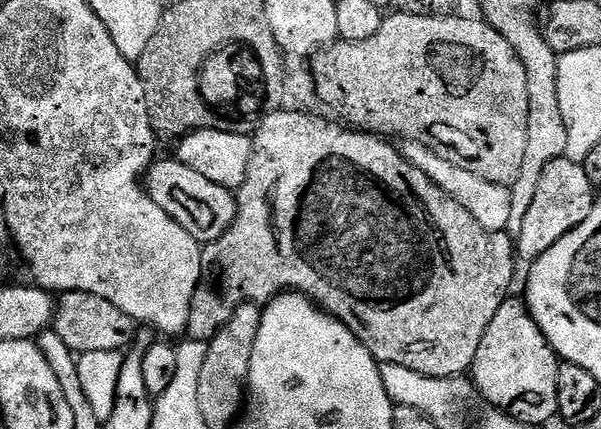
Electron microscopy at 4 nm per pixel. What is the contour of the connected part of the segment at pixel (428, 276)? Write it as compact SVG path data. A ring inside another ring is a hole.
M284 107L269 113L258 123L252 134L251 167L247 167L247 179L243 179L240 189L235 193L235 219L222 237L208 242L202 248L201 282L197 284L195 299L191 299L188 340L208 343L231 319L231 315L240 305L268 303L274 297L292 291L309 298L317 308L343 322L381 365L399 363L399 367L415 371L421 377L460 377L468 374L473 368L475 351L479 351L479 342L483 339L491 319L495 319L495 311L499 311L499 307L510 296L513 268L519 265L514 238L508 232L487 231L487 227L483 227L483 223L479 223L479 219L475 219L475 215L471 215L467 207L455 203L455 199L451 199L447 191L440 189L431 179L427 179L427 175L423 175L423 171L419 171L419 167L411 164L396 144L378 139L365 131L354 131L336 120L328 121L327 118L316 117L313 113L288 111L289 109Z

